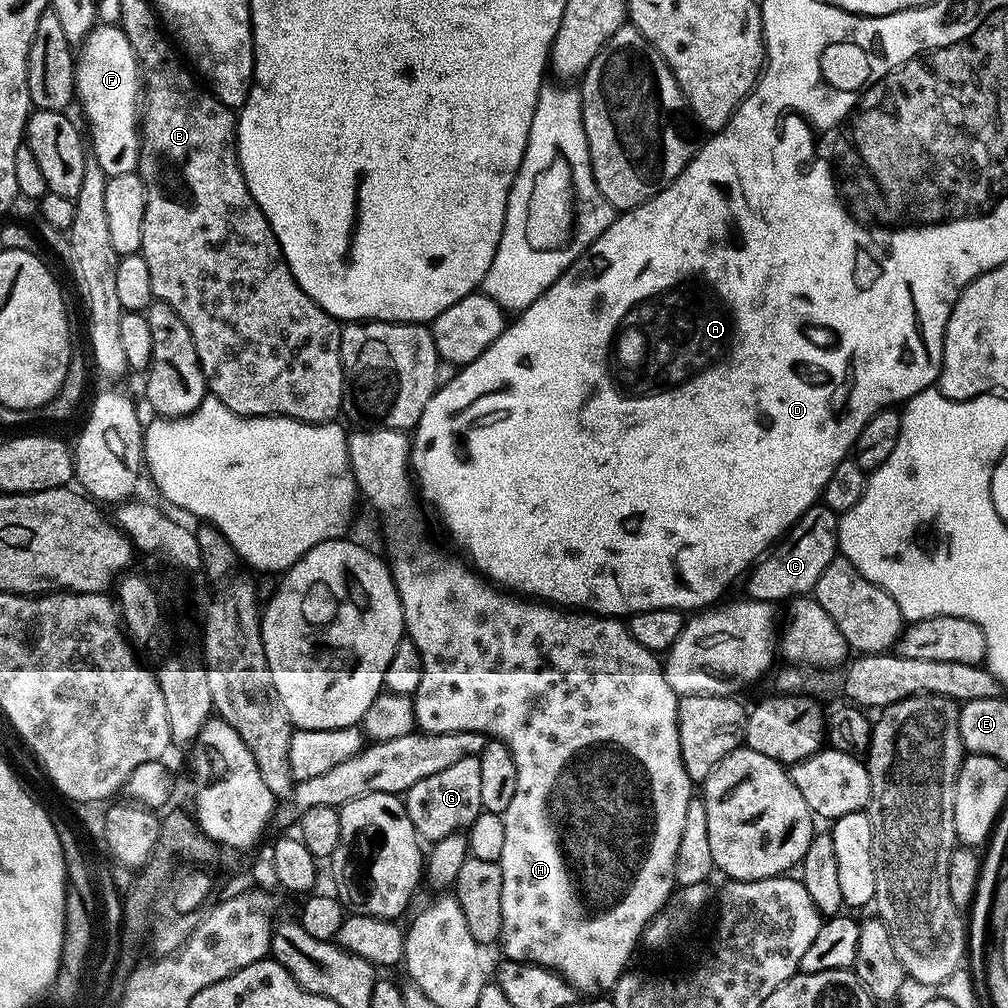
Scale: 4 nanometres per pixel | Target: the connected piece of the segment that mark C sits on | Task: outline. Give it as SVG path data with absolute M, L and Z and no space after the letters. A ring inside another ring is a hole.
M813 506L797 524L788 529L786 535L747 573L743 581L747 599L761 600L775 605L776 600L791 601L798 596L807 596L822 578L822 570L838 554L840 539L838 526L840 516L829 508Z

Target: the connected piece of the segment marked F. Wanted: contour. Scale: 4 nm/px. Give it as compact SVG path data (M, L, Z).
M97 23L91 34L83 44L79 45L75 53L76 61L76 95L84 107L84 116L88 119L88 128L92 131L90 136L90 152L102 166L108 176L130 174L137 171L140 162L140 130L138 127L138 97L142 92L142 77L140 63L136 61L134 50L126 38L126 34L115 24Z

